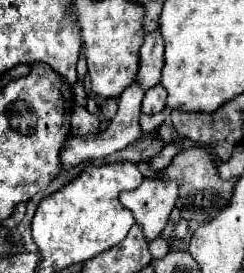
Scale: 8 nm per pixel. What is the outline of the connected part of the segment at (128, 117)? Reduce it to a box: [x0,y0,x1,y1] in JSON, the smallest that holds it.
[61,82,143,170]

